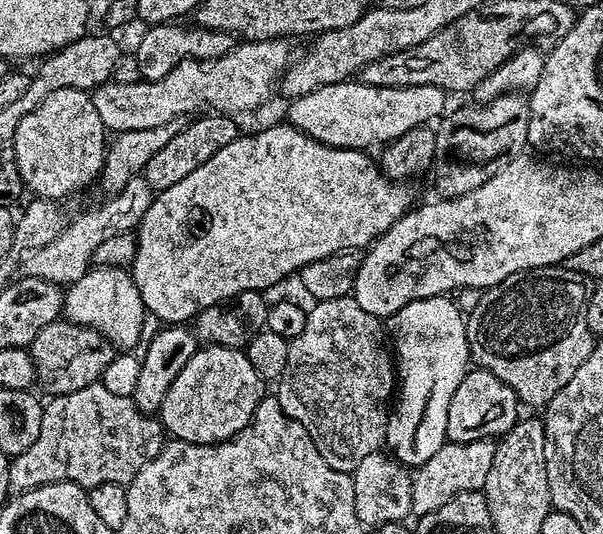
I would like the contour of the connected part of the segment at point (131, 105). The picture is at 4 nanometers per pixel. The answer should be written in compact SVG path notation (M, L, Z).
M282 37L272 41L243 41L217 59L183 61L173 67L169 75L156 81L117 83L109 80L93 90L97 115L101 115L104 129L116 134L161 127L161 123L183 119L200 111L240 115L250 109L259 109L270 99L274 89L276 92L283 73L293 60L293 52L287 45L290 44Z

